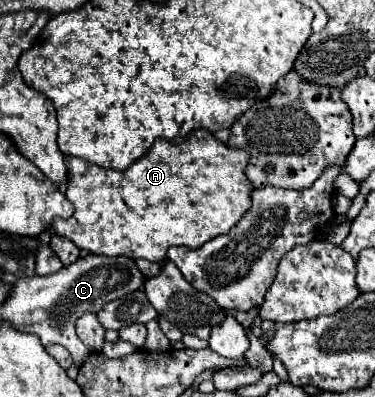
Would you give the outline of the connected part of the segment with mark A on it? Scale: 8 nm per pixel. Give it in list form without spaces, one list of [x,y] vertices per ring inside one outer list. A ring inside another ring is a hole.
[[[207,129],[193,131],[181,145],[157,141],[141,161],[133,163],[125,171],[103,169],[83,159],[69,157],[69,181],[65,195],[75,205],[75,213],[69,219],[55,219],[51,229],[55,233],[59,231],[61,237],[71,239],[79,249],[87,249],[97,255],[125,255],[131,259],[163,263],[171,247],[185,245],[189,249],[197,249],[213,237],[229,233],[245,211],[249,211],[253,185],[249,185],[249,179],[245,177],[245,165],[249,165],[245,149],[229,149],[227,143],[219,141]]]

